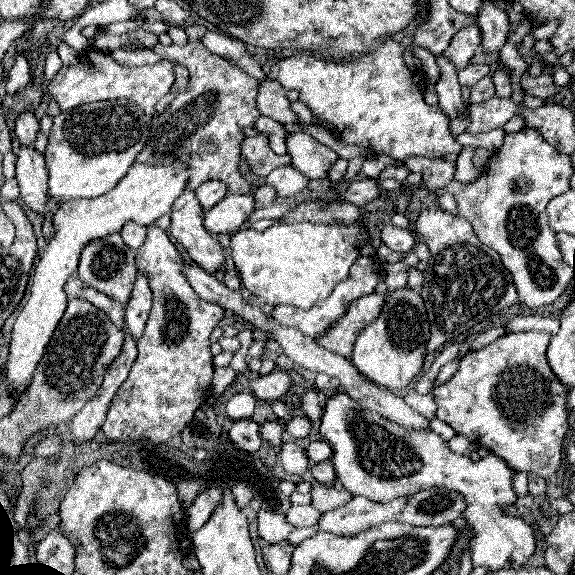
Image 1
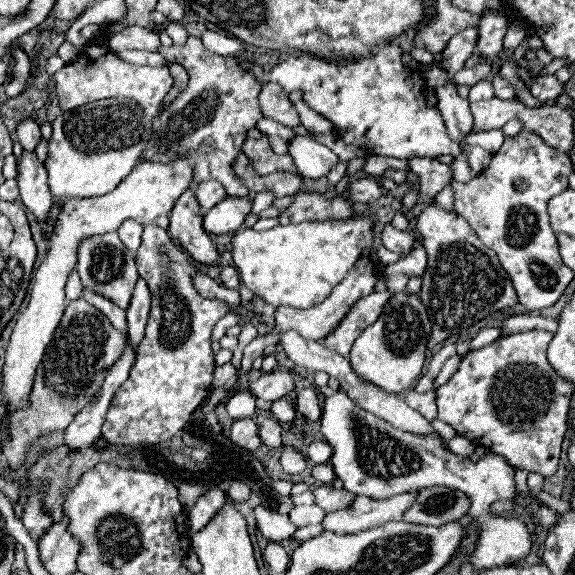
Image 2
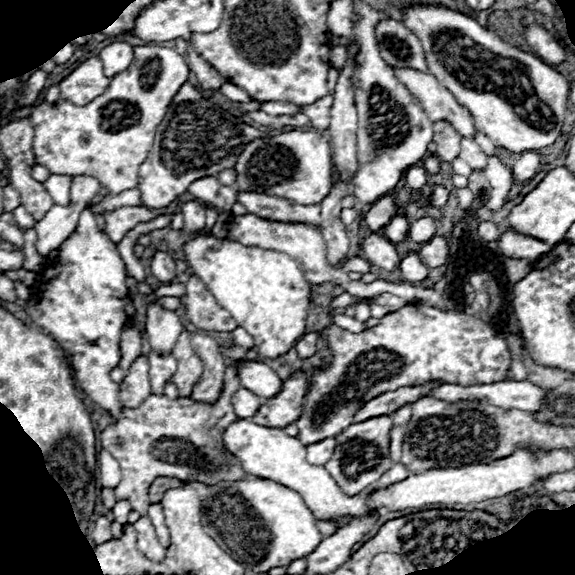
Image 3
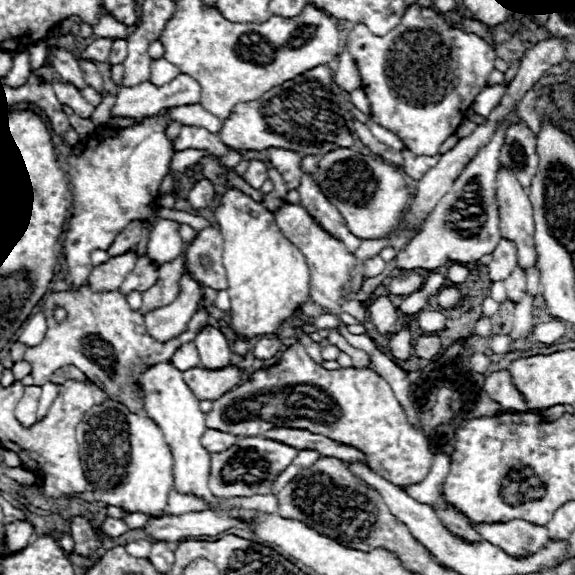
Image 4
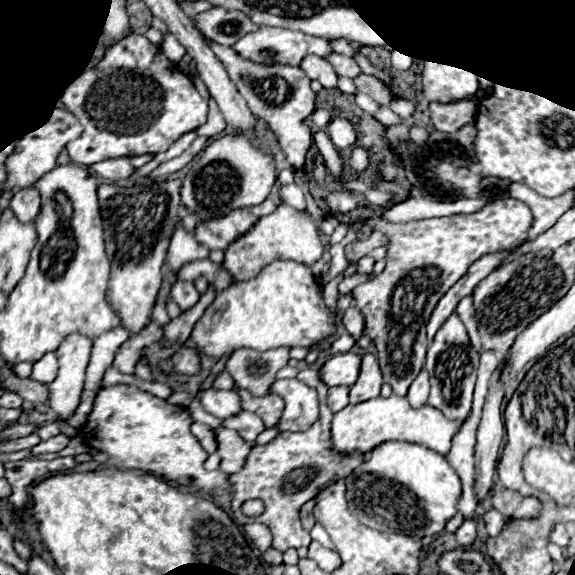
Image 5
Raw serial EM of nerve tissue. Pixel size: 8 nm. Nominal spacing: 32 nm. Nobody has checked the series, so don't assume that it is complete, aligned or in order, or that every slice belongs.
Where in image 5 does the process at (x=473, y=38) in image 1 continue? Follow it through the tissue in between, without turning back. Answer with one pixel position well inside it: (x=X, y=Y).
(x=58, y=441)

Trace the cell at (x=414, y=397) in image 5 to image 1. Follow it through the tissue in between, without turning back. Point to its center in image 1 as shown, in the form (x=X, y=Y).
(x=135, y=236)

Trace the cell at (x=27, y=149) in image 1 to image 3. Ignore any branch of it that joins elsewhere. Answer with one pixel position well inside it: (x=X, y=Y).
(x=334, y=550)

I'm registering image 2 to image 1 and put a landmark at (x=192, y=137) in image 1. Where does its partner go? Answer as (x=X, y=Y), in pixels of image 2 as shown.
(x=192, y=137)

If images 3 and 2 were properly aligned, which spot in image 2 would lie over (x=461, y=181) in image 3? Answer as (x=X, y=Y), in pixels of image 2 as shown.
(x=294, y=491)

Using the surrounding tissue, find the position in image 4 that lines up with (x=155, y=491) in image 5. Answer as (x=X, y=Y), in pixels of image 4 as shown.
(x=52, y=216)

